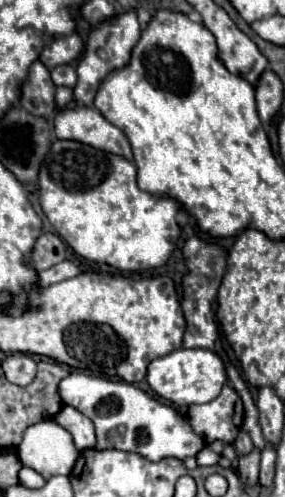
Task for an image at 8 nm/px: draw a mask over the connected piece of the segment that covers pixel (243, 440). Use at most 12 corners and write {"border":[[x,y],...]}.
{"border":[[239,431],[233,447],[239,455],[253,451],[249,435]]}

